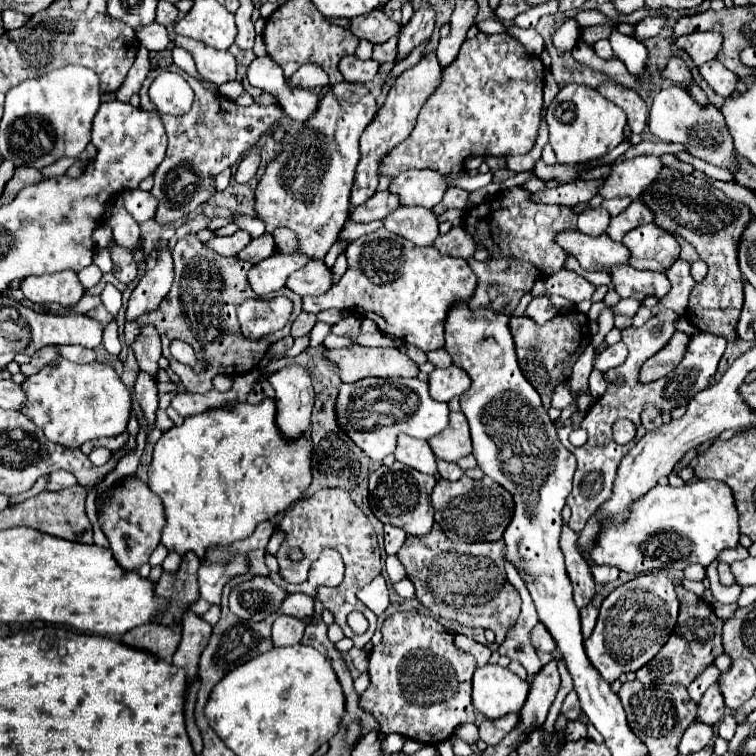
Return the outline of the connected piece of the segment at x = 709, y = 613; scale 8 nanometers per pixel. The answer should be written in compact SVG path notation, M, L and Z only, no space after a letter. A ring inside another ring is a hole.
M681 583L675 587L675 593L679 599L677 625L675 625L669 641L661 647L661 651L653 657L653 661L643 665L635 673L637 679L643 683L663 681L663 683L689 685L689 681L693 681L693 677L697 677L697 673L701 673L701 669L705 669L705 665L709 665L709 661L715 661L715 657L723 653L723 643L721 643L723 621L713 613L713 607L707 601L703 601L701 597L697 597L695 593L685 591Z

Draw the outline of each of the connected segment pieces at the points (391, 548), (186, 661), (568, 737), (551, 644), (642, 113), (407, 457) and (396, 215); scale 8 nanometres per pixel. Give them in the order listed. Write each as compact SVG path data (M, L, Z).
M385 525L385 553L395 555L405 541L405 531L393 525Z
M189 613L189 617L185 617L183 621L181 643L173 655L173 665L183 667L187 673L187 685L191 685L191 681L197 677L199 655L205 649L209 637L211 637L211 625L205 623L195 613Z
M571 721L565 729L565 741L579 741L583 737L587 737L587 727L579 721Z
M537 623L535 629L531 631L531 641L533 641L533 647L537 651L543 651L543 653L555 651L555 641L553 641L553 637L549 635L549 631L541 623Z
M603 83L603 85L599 87L599 93L625 111L627 121L629 121L627 125L629 125L629 129L631 129L633 133L641 133L641 131L643 131L643 127L647 125L649 109L647 109L645 101L643 101L635 91L623 87L623 85Z
M405 433L397 435L397 449L395 449L395 459L399 463L405 463L421 473L429 473L435 475L437 473L437 463L435 463L435 455L429 449L427 441L421 439L413 439Z
M397 207L383 219L383 227L419 247L431 245L439 235L437 217L425 207Z

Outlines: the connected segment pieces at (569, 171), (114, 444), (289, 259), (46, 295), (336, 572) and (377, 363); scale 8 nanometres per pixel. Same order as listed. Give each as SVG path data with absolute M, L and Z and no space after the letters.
M541 159L533 165L533 171L537 177L541 179L559 179L561 183L567 183L567 181L573 181L579 171L575 167L565 167L561 163L555 163L555 165L545 165Z
M123 433L121 437L109 437L109 439L93 439L91 441L91 445L93 447L105 447L105 449L109 449L109 451L117 451L117 449L121 449L123 445L125 445L125 441L127 441L127 433Z
M275 253L271 257L267 257L265 261L253 265L247 273L247 283L251 285L251 289L255 291L255 295L263 297L269 295L277 289L281 289L287 281L287 277L301 269L305 265L305 257L301 255L285 255L285 253Z
M59 271L53 275L27 277L21 281L25 299L33 303L57 303L61 307L73 307L85 293L75 271Z
M325 549L321 553L321 557L315 561L317 563L317 569L313 565L313 575L311 579L307 579L305 583L301 585L291 585L287 583L281 575L277 573L271 573L271 579L281 585L283 589L287 589L289 593L307 593L311 597L315 597L315 589L317 585L339 585L343 581L343 559L339 553L335 553L333 549Z
M343 347L325 349L325 357L337 365L341 381L353 383L361 377L417 377L417 365L399 349Z

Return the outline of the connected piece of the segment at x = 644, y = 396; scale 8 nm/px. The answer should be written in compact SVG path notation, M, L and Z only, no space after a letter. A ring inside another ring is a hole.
M667 309L667 311L661 311L655 317L651 317L643 327L627 327L627 329L621 331L621 335L623 335L621 341L627 345L629 357L627 357L627 361L621 367L607 371L605 379L613 381L613 385L609 385L605 395L599 397L591 405L591 409L587 411L587 417L581 423L581 427L589 433L589 439L587 439L587 443L583 447L573 447L569 443L569 433L572 431L570 425L564 425L557 430L561 443L577 457L575 483L573 483L573 491L567 497L567 507L571 509L571 517L567 519L567 527L571 527L575 533L581 533L585 523L587 523L587 519L593 515L593 511L611 497L613 481L615 481L615 475L617 475L617 467L619 467L621 459L629 453L629 449L637 443L637 439L635 439L635 441L631 441L627 445L617 445L615 441L613 441L613 445L609 445L609 439L613 439L611 437L611 425L617 419L623 419L623 417L631 419L635 423L635 427L637 427L637 433L643 437L645 435L645 427L641 425L639 415L641 415L645 403L653 403L661 411L671 411L671 409L675 409L679 405L687 405L695 393L699 393L701 389L705 389L711 383L711 379L713 379L713 375L717 371L717 363L723 357L727 341L723 337L719 337L719 335L697 331L691 337L691 341L689 341L685 357L681 359L681 363L669 375L665 375L665 377L661 377L657 381L651 381L651 383L639 383L637 369L641 369L641 363L645 363L653 353L657 353L669 341L669 337L675 333L677 317L679 317L677 313ZM655 327L659 329L657 335L653 333Z

